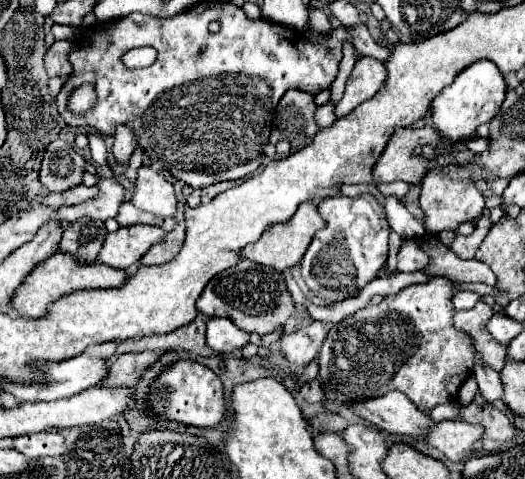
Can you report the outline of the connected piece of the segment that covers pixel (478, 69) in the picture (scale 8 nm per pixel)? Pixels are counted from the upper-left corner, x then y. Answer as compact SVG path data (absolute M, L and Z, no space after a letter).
M480 60L470 64L468 68L464 68L450 86L446 86L432 102L430 106L430 126L440 134L440 144L432 146L436 154L442 154L448 150L450 144L456 142L464 142L470 140L476 134L476 128L480 124L490 122L502 102L504 102L504 94L506 94L506 84L502 78L502 72L498 72L496 64L490 60Z

